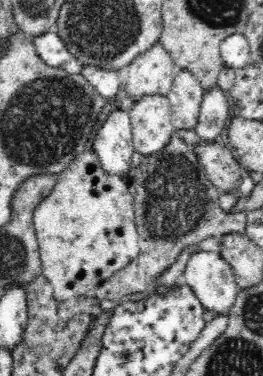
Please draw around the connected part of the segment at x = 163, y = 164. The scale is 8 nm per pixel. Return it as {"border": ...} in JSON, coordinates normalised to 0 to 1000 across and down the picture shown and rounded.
{"border":[[[669,351],[608,404],[502,412],[479,463],[513,535],[513,588],[529,617],[529,673],[471,713],[445,718],[350,774],[365,795],[449,798],[464,787],[563,771],[574,745],[639,713],[715,652],[791,628],[928,622],[935,566],[852,569],[833,559],[844,508],[817,497],[764,447],[730,388],[715,388]]]}

